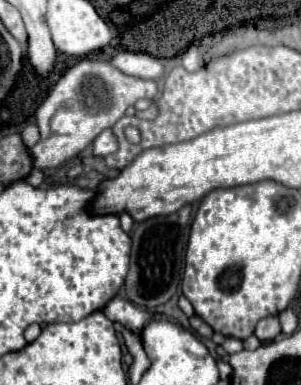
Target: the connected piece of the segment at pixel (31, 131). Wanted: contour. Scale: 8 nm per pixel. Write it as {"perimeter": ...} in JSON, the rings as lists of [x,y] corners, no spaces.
{"perimeter":[[[29,124],[29,126],[25,126],[25,130],[21,132],[21,136],[23,136],[23,142],[25,142],[25,146],[27,146],[27,148],[35,146],[35,144],[37,144],[37,140],[41,138],[41,134],[39,134],[39,128],[37,128],[35,124]]]}

